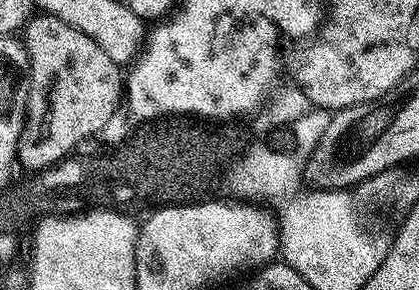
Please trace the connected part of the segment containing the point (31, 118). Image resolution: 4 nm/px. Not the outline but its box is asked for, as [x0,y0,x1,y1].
[17,17,126,171]

